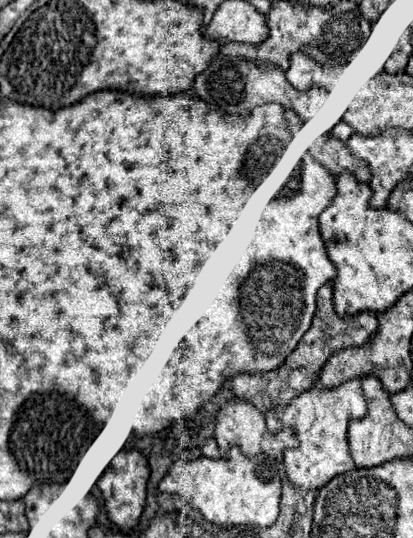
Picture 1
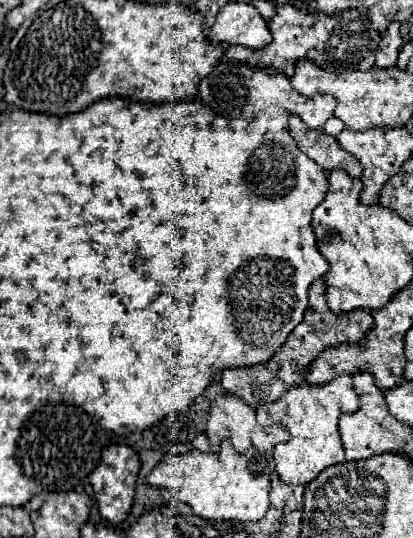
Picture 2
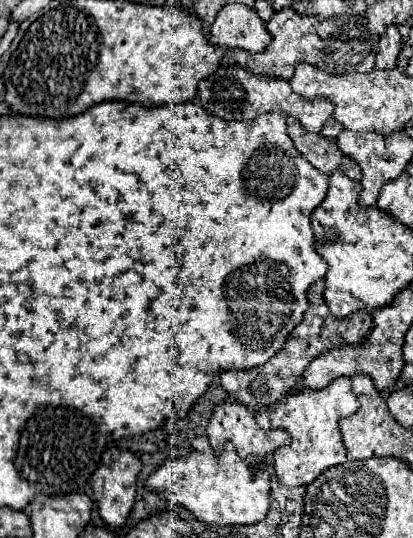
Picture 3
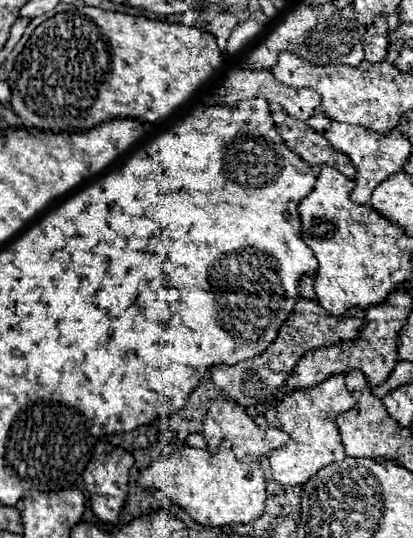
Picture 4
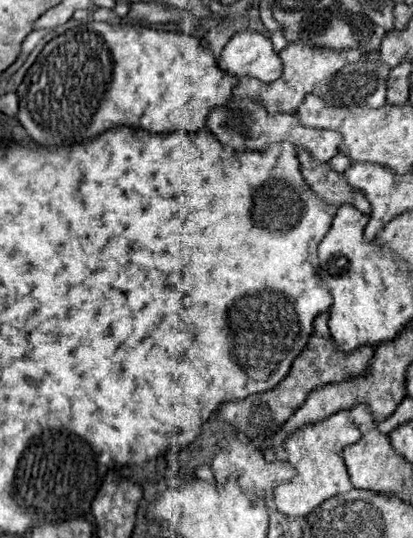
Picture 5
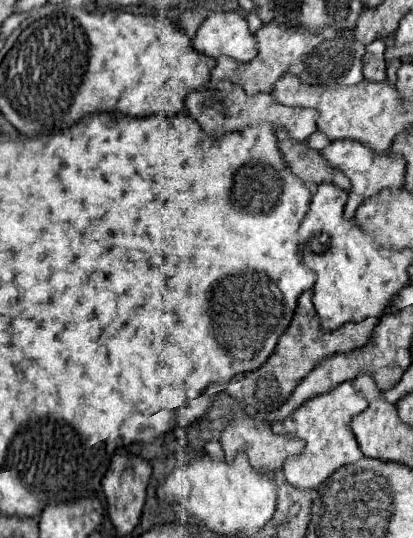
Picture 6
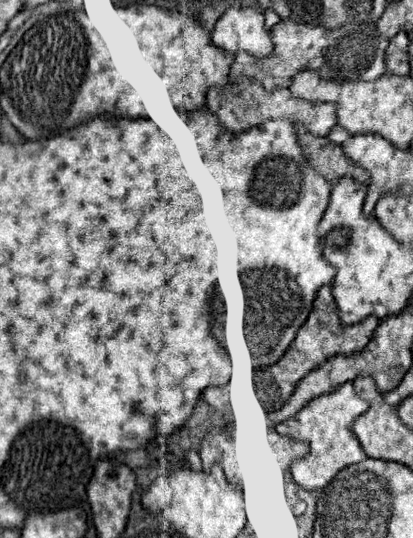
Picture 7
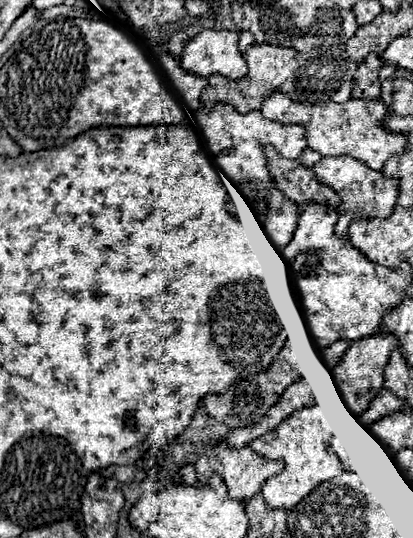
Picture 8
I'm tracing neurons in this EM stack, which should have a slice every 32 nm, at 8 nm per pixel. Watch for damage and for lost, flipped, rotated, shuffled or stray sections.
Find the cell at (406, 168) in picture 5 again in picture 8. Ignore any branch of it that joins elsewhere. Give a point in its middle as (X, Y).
(354, 129)

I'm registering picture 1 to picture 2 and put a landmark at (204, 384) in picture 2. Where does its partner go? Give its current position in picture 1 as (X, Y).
(214, 391)

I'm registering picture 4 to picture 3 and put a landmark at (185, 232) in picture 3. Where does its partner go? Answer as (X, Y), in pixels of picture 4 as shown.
(170, 217)

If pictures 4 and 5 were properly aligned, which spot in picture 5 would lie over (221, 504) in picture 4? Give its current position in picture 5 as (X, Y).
(225, 532)

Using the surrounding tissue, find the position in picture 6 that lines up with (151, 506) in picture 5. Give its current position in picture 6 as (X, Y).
(161, 480)

